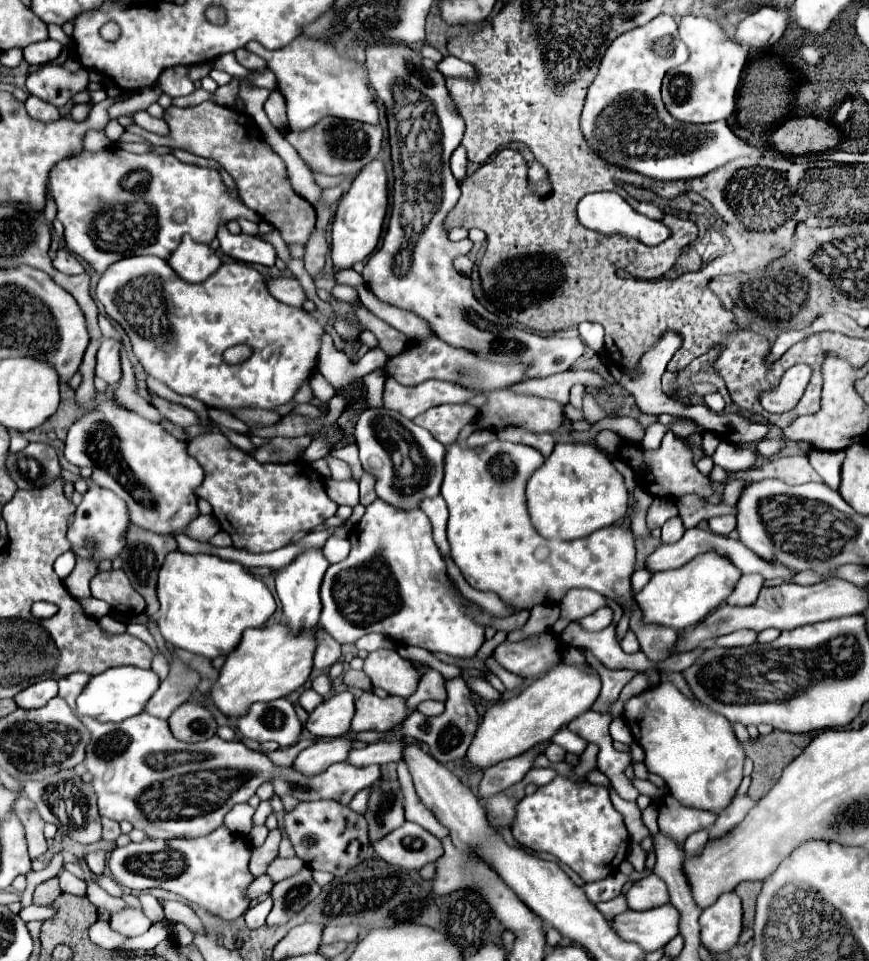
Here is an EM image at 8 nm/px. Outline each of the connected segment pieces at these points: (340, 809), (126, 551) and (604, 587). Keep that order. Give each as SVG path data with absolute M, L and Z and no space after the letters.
M328 799L298 803L296 809L284 815L284 833L304 863L316 871L328 871L334 877L342 877L352 867L362 863L370 849L366 819L350 807Z
M130 525L128 529L128 535L126 535L126 547L122 549L120 557L124 559L124 573L128 575L132 587L144 597L146 601L146 615L154 617L160 609L160 603L158 603L158 597L156 597L156 581L158 581L158 571L166 559L168 553L176 551L178 545L174 541L174 535L158 535L158 533L152 533L152 531L146 531L146 529L140 529L136 525Z
M498 439L478 449L462 449L456 443L448 447L446 475L442 481L440 495L444 497L450 511L448 517L450 555L454 563L460 567L464 579L470 583L470 587L478 591L496 593L508 609L532 609L544 603L558 603L570 589L592 589L622 605L626 611L630 611L630 615L636 615L638 619L630 619L630 627L640 641L640 649L646 653L646 657L652 663L666 661L674 651L678 633L668 627L640 623L642 611L636 605L630 591L630 577L636 569L636 547L634 547L634 535L630 525L612 525L606 529L598 529L594 535L586 539L572 539L572 541L544 539L534 529L526 507L526 483L542 463L544 457L538 449L528 445L508 443L508 441L502 443Z

